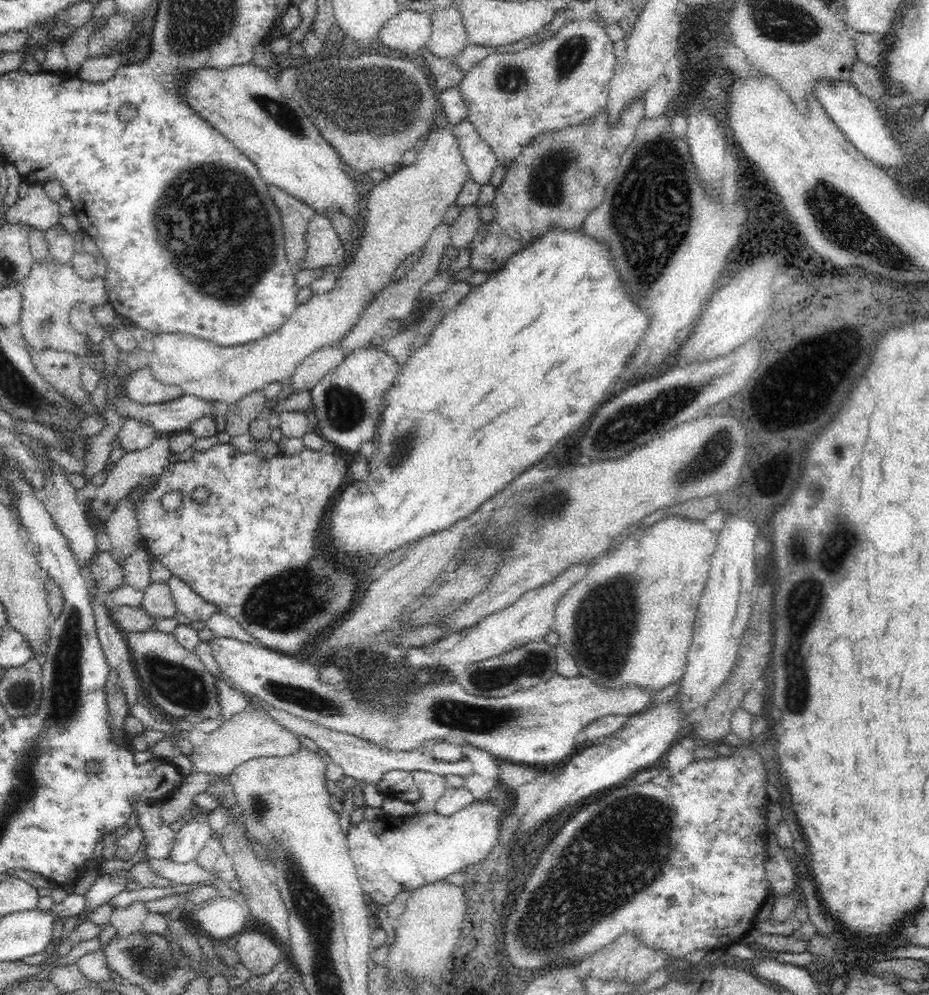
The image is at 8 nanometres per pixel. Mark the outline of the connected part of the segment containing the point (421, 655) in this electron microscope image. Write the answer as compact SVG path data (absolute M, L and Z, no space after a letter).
M588 561L574 564L544 586L522 595L520 600L508 608L486 616L475 625L460 631L460 636L463 638L451 650L444 651L441 643L439 653L432 649L434 645L428 646L427 649L420 647L407 649L407 661L418 667L450 668L448 672L450 679L455 680L464 674L470 665L480 662L480 660L491 659L525 644L545 640L551 632L555 632L555 608L558 602L564 598L566 591L569 591L576 582L580 582L587 575L589 567L590 562Z

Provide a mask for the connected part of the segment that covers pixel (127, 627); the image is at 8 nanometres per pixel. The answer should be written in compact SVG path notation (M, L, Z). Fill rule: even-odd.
M110 600L104 601L104 605L106 605L106 609L108 609L110 614L110 619L114 621L114 625L124 634L146 632L152 628L152 619L148 617L149 614L142 606L114 606Z

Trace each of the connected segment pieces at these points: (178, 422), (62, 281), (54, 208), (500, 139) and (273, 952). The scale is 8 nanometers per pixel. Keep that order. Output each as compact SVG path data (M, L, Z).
M119 394L116 397L115 410L123 417L131 416L150 422L159 434L188 431L188 428L202 417L215 416L214 403L202 400L194 395L180 395L174 400L162 404L138 405L128 397Z
M50 260L47 263L33 261L28 277L23 280L20 288L22 309L18 324L20 325L21 343L35 350L35 352L62 352L72 354L79 360L84 359L89 351L85 336L76 333L69 324L69 313L77 302L89 304L90 307L107 304L105 279L94 277L86 281L72 269L72 264L62 265L58 261Z
M29 184L27 196L6 210L5 224L21 227L27 224L46 232L57 225L59 217L58 203L46 197L44 184Z
M594 20L569 21L552 37L517 53L488 55L460 83L468 120L504 168L537 136L586 124L607 106L609 82L617 69L614 45Z
M253 923L235 938L239 963L250 971L250 977L272 972L285 953L283 947L278 946L278 942Z

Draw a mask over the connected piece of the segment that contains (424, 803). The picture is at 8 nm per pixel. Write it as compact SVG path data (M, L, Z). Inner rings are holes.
M414 772L413 780L420 792L420 799L414 803L414 815L434 813L438 800L444 797L447 789L445 778L426 772Z

